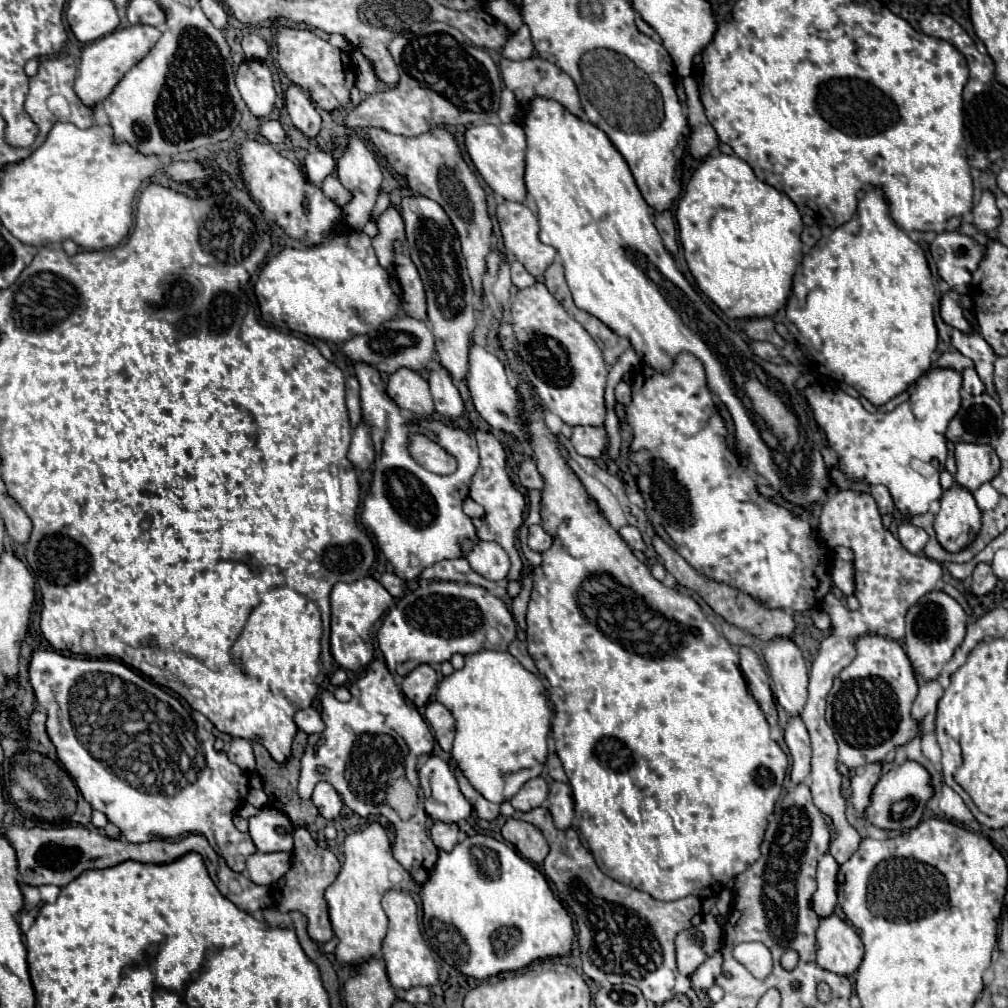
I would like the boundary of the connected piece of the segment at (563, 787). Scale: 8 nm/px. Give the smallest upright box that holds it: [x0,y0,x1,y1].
[548,781,574,829]

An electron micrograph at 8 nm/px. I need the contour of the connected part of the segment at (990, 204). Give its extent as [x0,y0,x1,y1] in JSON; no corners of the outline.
[972,191,1000,233]

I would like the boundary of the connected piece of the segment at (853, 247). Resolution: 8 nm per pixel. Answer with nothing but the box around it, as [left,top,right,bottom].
[786,189,938,405]

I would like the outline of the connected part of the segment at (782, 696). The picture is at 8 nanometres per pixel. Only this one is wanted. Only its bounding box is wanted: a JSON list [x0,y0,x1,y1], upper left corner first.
[764,639,808,717]

